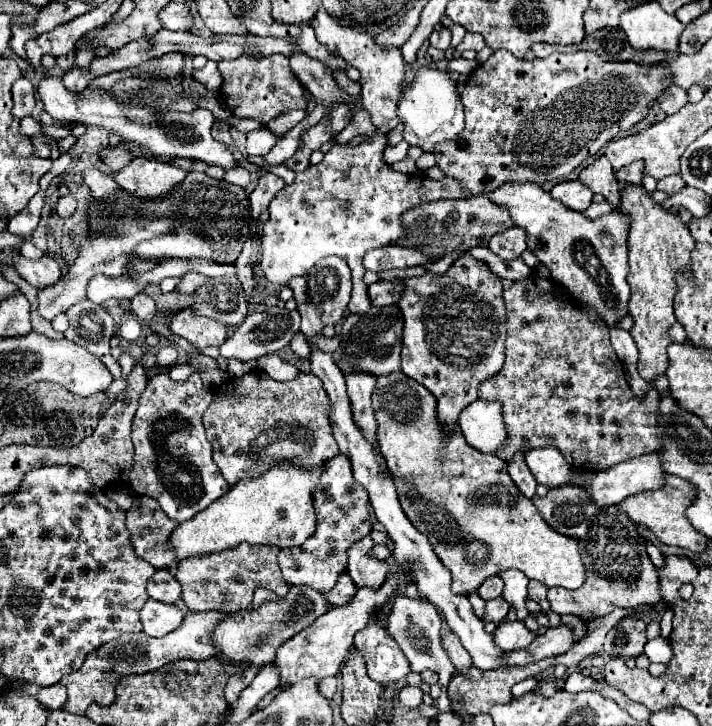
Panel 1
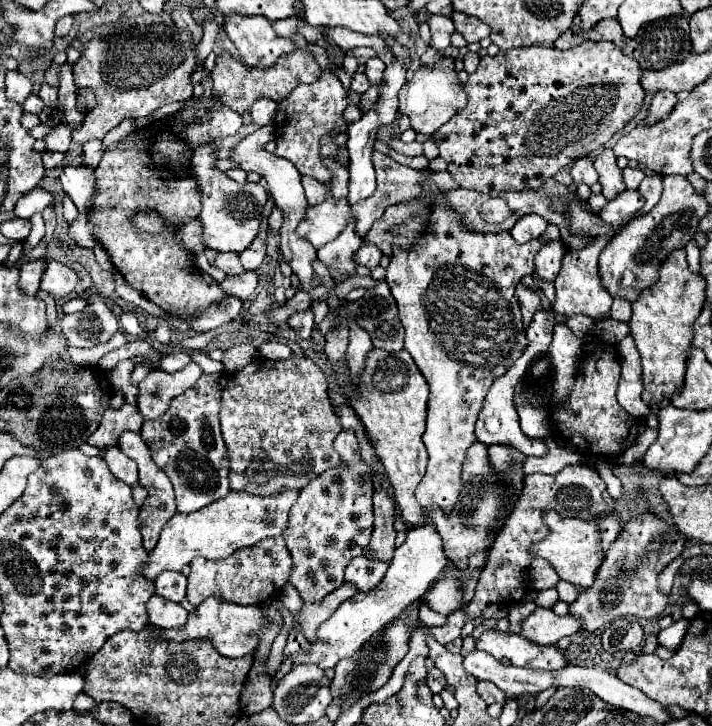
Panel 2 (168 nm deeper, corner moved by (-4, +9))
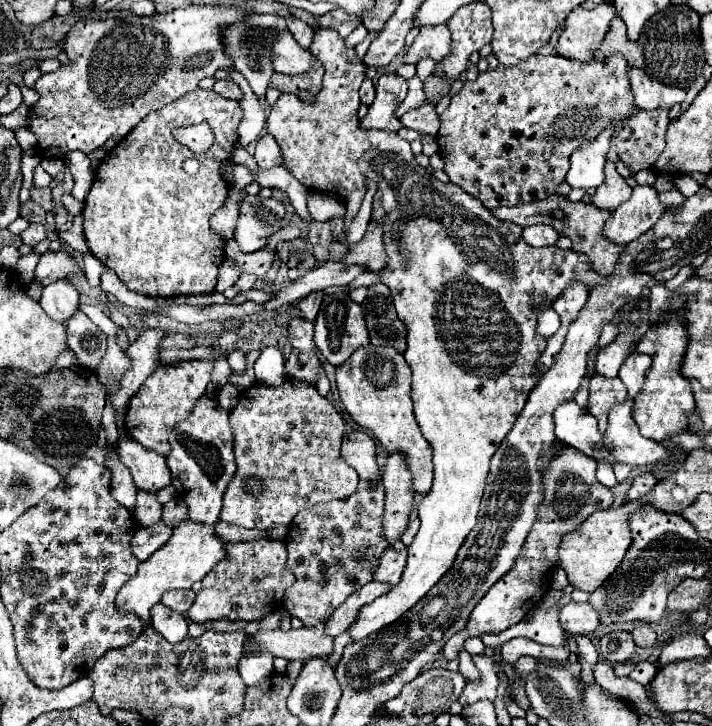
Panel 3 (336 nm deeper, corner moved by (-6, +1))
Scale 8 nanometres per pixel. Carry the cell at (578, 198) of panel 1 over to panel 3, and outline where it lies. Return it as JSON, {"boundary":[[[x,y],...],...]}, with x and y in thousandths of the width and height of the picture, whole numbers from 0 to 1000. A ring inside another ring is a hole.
{"boundary":[[[855,172],[836,189],[833,197],[816,197],[802,211],[802,233],[796,236],[794,249],[805,260],[838,260],[847,252],[847,227],[861,183],[864,172]]]}

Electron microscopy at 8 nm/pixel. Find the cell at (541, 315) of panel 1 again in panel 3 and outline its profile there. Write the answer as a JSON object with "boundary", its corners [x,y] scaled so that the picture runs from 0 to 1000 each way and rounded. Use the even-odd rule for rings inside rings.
{"boundary":[[[833,517],[827,528],[827,561],[824,566],[838,574],[841,594],[850,594],[853,585],[853,569],[864,555],[872,555],[872,550],[881,547],[881,536],[875,528],[864,522],[853,522],[844,517]]]}

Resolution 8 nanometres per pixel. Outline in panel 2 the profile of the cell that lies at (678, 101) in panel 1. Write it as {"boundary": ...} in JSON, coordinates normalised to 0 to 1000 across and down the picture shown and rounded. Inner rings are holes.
{"boundary":[[[926,125],[926,128],[920,128],[914,150],[909,156],[909,167],[912,169],[923,169],[926,164],[931,164],[934,158],[942,156],[942,150],[948,147],[948,142],[951,142],[951,131],[948,128],[942,128],[942,125]]]}

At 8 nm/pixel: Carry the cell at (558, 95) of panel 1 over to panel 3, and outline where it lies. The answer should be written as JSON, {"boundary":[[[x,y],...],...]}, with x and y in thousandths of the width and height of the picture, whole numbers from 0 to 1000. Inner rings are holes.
{"boundary":[[[754,73],[718,92],[701,90],[698,95],[684,95],[670,112],[653,112],[650,123],[633,134],[633,142],[619,156],[614,197],[625,222],[625,238],[684,288],[768,274],[794,249],[802,208],[813,197],[836,191],[853,169],[869,175],[886,158],[892,145],[886,142],[886,120],[881,120],[881,92],[872,76],[858,76],[850,84],[813,87],[785,76]]]}

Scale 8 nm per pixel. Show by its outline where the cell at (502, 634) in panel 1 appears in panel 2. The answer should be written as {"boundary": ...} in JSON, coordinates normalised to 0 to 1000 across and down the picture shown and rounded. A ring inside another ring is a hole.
{"boundary":[[[754,836],[740,853],[735,853],[729,875],[757,888],[779,888],[788,877],[810,872],[813,864],[816,858],[802,847],[782,850],[774,839]]]}

